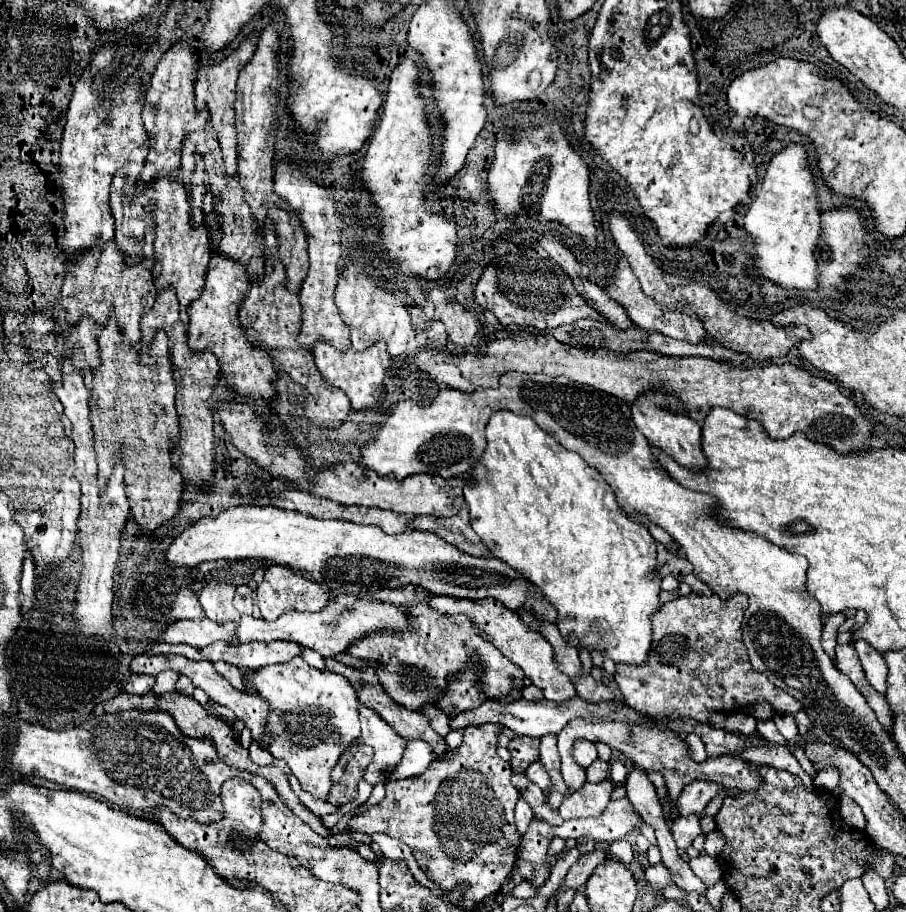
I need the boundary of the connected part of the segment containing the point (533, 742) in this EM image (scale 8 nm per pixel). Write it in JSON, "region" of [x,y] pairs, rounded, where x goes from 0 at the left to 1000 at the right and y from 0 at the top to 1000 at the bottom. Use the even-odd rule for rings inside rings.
{"region":[[[581,807],[567,809],[561,818],[561,822],[565,827],[565,831],[563,831],[565,844],[578,846],[589,833],[594,833],[594,818],[596,818],[594,809],[581,809]]]}

